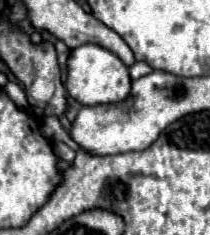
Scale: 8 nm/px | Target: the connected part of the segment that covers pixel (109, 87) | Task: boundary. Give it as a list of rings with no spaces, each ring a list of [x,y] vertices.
[[[82,44],[70,52],[66,90],[82,106],[116,104],[116,102],[128,98],[130,86],[132,86],[132,80],[128,76],[128,66],[110,50],[106,50],[98,44]]]

